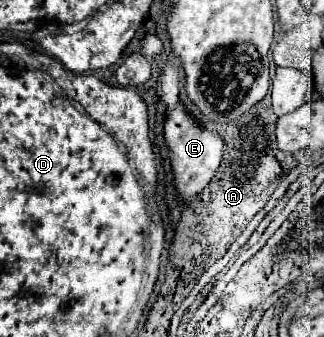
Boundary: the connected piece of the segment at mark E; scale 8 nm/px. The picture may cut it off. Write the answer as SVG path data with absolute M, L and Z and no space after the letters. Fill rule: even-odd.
M178 100L174 110L170 110L166 122L164 122L164 138L170 148L170 162L174 172L174 182L180 198L184 202L192 200L198 192L204 190L204 186L214 178L216 168L222 160L224 142L222 136L216 130L208 130L204 126L198 126L198 120L186 112L184 104Z

